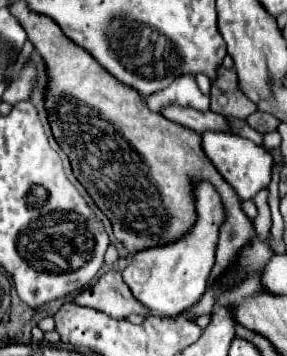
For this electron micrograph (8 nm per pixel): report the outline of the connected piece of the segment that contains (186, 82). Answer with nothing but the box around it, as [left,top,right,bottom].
[146,75,210,113]

